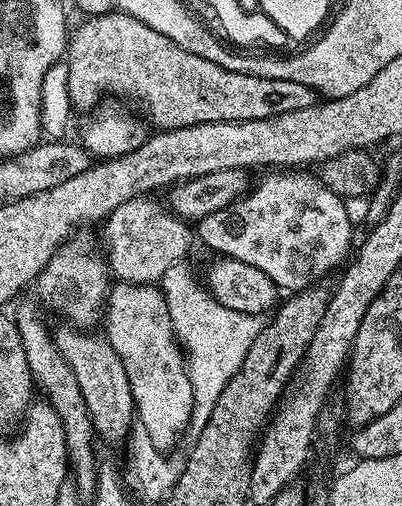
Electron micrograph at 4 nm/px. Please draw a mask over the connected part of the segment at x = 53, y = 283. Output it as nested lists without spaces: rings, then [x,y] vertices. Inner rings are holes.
[[[80,230],[64,241],[52,255],[52,260],[40,271],[34,281],[36,296],[48,308],[53,308],[60,316],[65,316],[69,325],[85,330],[101,319],[101,309],[105,307],[110,291],[109,266],[96,253],[96,244],[88,230]]]

